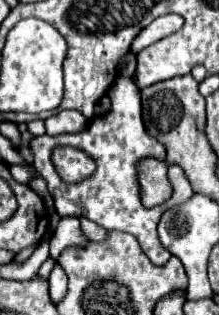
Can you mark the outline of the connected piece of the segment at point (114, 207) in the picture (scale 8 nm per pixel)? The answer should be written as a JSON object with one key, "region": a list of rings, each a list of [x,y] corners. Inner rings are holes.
{"region":[[[119,76],[117,82],[113,82],[113,86],[109,90],[109,98],[111,98],[111,106],[113,106],[111,112],[103,118],[93,118],[89,122],[87,130],[83,130],[81,134],[63,134],[57,138],[43,134],[39,138],[33,138],[31,140],[31,150],[35,154],[33,166],[41,174],[41,178],[47,182],[47,190],[55,202],[55,210],[61,216],[85,216],[91,222],[103,226],[105,230],[121,230],[121,232],[133,234],[139,240],[147,258],[153,264],[163,266],[171,258],[171,254],[159,242],[159,236],[157,236],[159,218],[165,210],[187,202],[195,192],[187,184],[183,174],[179,174],[179,180],[173,178],[175,192],[173,192],[171,200],[167,200],[165,204],[155,206],[155,208],[145,208],[141,204],[137,166],[143,158],[165,160],[165,146],[159,140],[155,140],[153,136],[149,136],[149,132],[145,130],[145,122],[141,116],[141,96],[139,96],[139,88],[133,78]],[[63,144],[71,144],[73,148],[79,148],[89,158],[93,158],[93,162],[97,166],[95,174],[91,174],[89,178],[85,178],[81,182],[73,182],[73,184],[63,182],[51,160],[53,150]]]}

